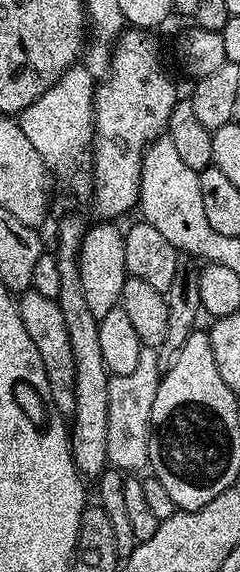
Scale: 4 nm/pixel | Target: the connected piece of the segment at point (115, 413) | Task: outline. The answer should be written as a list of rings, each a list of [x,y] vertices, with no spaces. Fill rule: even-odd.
[[[143,347],[140,361],[132,373],[111,375],[108,385],[110,402],[110,436],[108,437],[107,464],[123,473],[138,473],[150,462],[150,418],[152,401],[156,401],[158,380],[164,371],[158,367],[158,352],[152,347]]]

